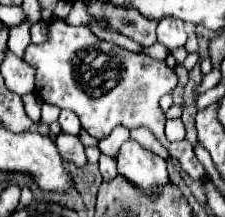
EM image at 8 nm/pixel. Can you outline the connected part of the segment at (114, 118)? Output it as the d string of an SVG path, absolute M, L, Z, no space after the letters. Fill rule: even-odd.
M62 19L50 25L50 41L44 45L28 45L24 61L34 67L36 81L34 91L44 103L52 103L60 109L70 109L80 117L82 127L96 139L104 139L118 125L128 129L150 127L152 133L164 143L170 157L176 157L182 169L192 179L204 179L206 171L196 159L194 149L188 141L170 143L164 137L166 115L160 109L160 97L172 93L178 85L176 71L166 65L166 61L152 59L144 53L126 51L114 43L100 41L90 33L86 25L72 27ZM104 69L104 75L102 75Z

